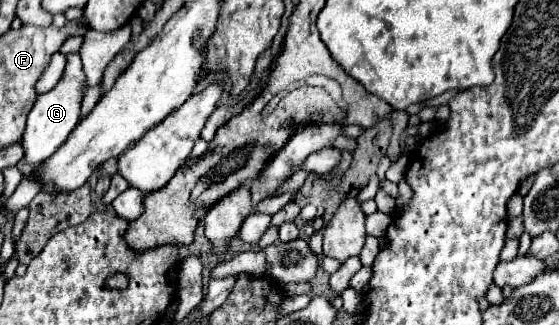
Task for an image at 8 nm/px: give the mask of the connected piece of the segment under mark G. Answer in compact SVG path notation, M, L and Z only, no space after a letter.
M67 54L67 66L65 66L63 78L57 82L55 88L51 88L49 92L45 92L37 98L33 110L27 116L27 128L25 128L25 134L19 144L23 148L25 164L29 164L31 168L37 170L53 152L57 152L57 148L61 148L61 144L67 140L71 130L77 126L79 106L81 106L81 98L83 98L83 94L81 94L83 80L85 80L85 74L81 70L79 54Z

